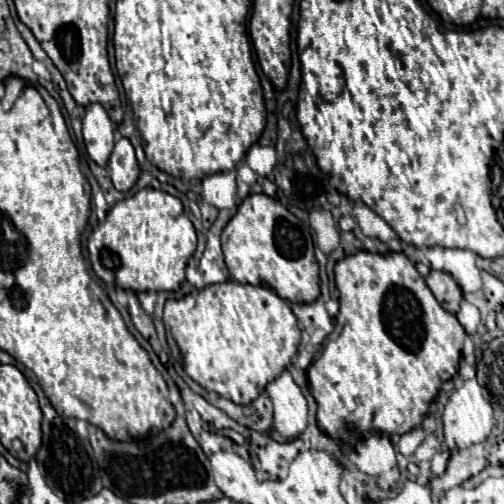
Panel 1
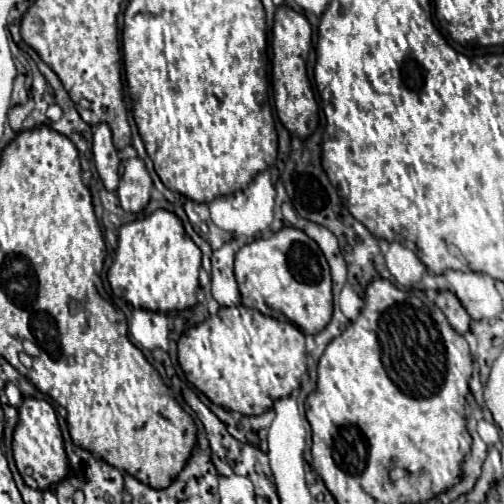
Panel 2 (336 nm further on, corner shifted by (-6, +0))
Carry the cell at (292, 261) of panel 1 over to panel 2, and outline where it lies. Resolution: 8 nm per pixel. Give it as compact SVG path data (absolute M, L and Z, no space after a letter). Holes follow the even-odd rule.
M283 227L269 239L257 239L235 255L235 277L245 305L265 313L265 307L283 313L303 333L315 335L333 315L329 265L319 245L301 229Z

